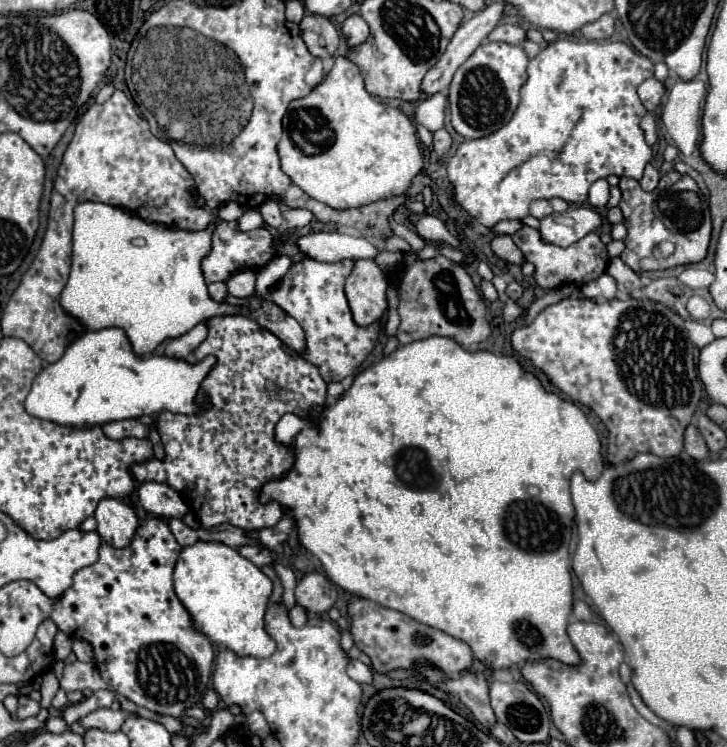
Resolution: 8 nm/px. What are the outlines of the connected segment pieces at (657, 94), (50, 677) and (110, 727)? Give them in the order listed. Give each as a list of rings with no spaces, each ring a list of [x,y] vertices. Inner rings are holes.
[[[654,77],[652,79],[646,79],[640,87],[638,87],[638,95],[644,103],[644,107],[648,111],[654,111],[658,105],[660,105],[660,99],[664,95],[664,85],[660,81],[656,81]]]
[[[48,671],[48,673],[42,677],[42,683],[40,683],[40,691],[42,691],[42,701],[40,701],[40,705],[42,705],[42,707],[50,707],[52,697],[56,695],[58,689],[60,689],[60,685],[58,685],[56,675],[54,675],[52,671]]]
[[[98,709],[94,713],[90,713],[86,719],[80,721],[80,725],[84,729],[96,727],[102,731],[118,731],[122,727],[122,723],[132,717],[136,713],[128,713],[128,711],[114,711],[114,709]]]

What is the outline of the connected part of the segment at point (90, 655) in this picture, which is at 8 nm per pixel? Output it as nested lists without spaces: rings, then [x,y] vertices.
[[[76,639],[72,649],[74,649],[78,661],[84,661],[84,663],[92,663],[92,661],[94,661],[94,651],[92,651],[90,643],[86,643],[86,641],[82,641],[82,639]]]

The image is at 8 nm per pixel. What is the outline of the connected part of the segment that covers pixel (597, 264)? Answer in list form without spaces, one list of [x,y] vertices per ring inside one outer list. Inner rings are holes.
[[[524,229],[520,231],[520,235],[514,235],[514,243],[526,255],[526,261],[534,263],[534,267],[536,267],[536,273],[534,273],[536,283],[540,287],[548,289],[548,291],[550,289],[556,289],[560,285],[568,285],[568,283],[584,285],[584,283],[600,277],[606,271],[608,253],[606,253],[604,243],[602,243],[599,235],[595,232],[589,233],[580,239],[578,243],[574,243],[574,245],[570,245],[566,249],[556,247],[556,245],[548,245],[548,243],[542,243],[540,241],[539,231],[538,237],[524,237],[522,233],[524,233]]]

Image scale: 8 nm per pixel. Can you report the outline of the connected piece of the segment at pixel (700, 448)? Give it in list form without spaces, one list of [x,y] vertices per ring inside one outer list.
[[[688,425],[686,427],[686,433],[684,433],[684,449],[696,461],[702,461],[702,459],[706,459],[710,455],[710,451],[708,451],[708,447],[704,443],[704,437],[700,435],[700,431],[694,425]]]

